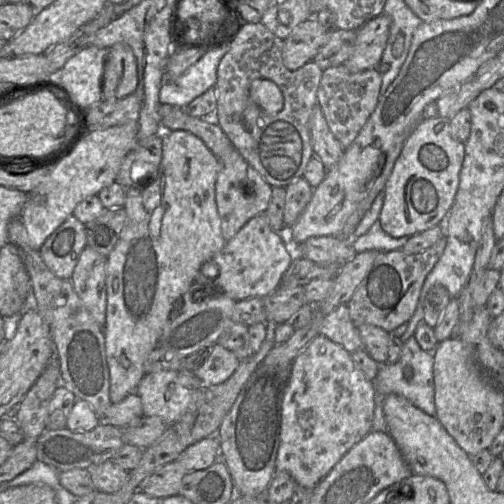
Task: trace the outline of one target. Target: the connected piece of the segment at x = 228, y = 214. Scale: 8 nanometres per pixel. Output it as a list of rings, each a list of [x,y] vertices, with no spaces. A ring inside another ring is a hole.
[[[234,149],[220,160],[221,168],[216,180],[216,204],[225,241],[231,240],[253,217],[265,213],[271,197],[272,187],[265,179]]]

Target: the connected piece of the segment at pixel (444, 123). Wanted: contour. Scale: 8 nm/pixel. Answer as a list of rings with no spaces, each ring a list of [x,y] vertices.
[[[440,116],[422,120],[395,161],[379,215],[383,230],[394,238],[411,237],[435,226],[443,228],[457,193],[465,152],[464,143],[454,135],[449,120]]]

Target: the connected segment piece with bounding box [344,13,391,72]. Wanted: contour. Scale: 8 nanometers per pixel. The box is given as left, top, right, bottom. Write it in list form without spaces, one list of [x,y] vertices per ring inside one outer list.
[[[385,14],[367,21],[356,30],[356,41],[350,57],[344,65],[351,72],[378,68],[387,45],[391,18]]]

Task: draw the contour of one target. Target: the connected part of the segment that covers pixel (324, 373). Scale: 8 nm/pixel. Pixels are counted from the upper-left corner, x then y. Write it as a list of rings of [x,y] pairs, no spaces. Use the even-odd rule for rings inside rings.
[[[318,334],[292,363],[291,377],[282,401],[275,472],[288,472],[296,481],[298,490],[313,489],[341,457],[372,430],[375,403],[374,385],[356,366],[350,352]]]

